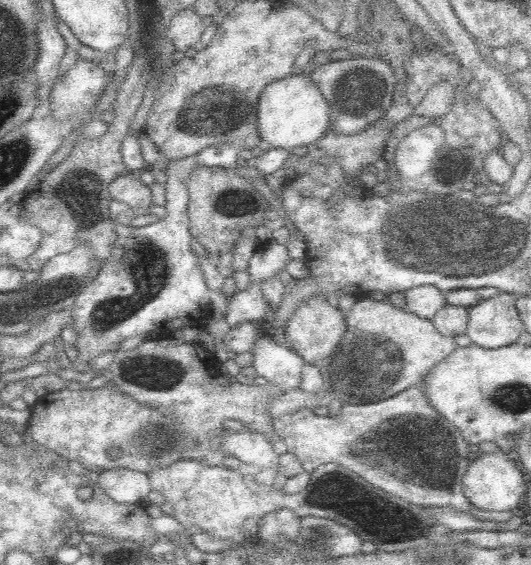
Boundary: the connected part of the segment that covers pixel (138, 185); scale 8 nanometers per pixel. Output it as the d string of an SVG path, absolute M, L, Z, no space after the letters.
M130 170L112 180L110 198L116 202L124 202L124 204L132 206L134 212L138 206L142 216L150 216L150 208L154 206L150 186L142 184L142 180L138 178L138 172L130 172Z

